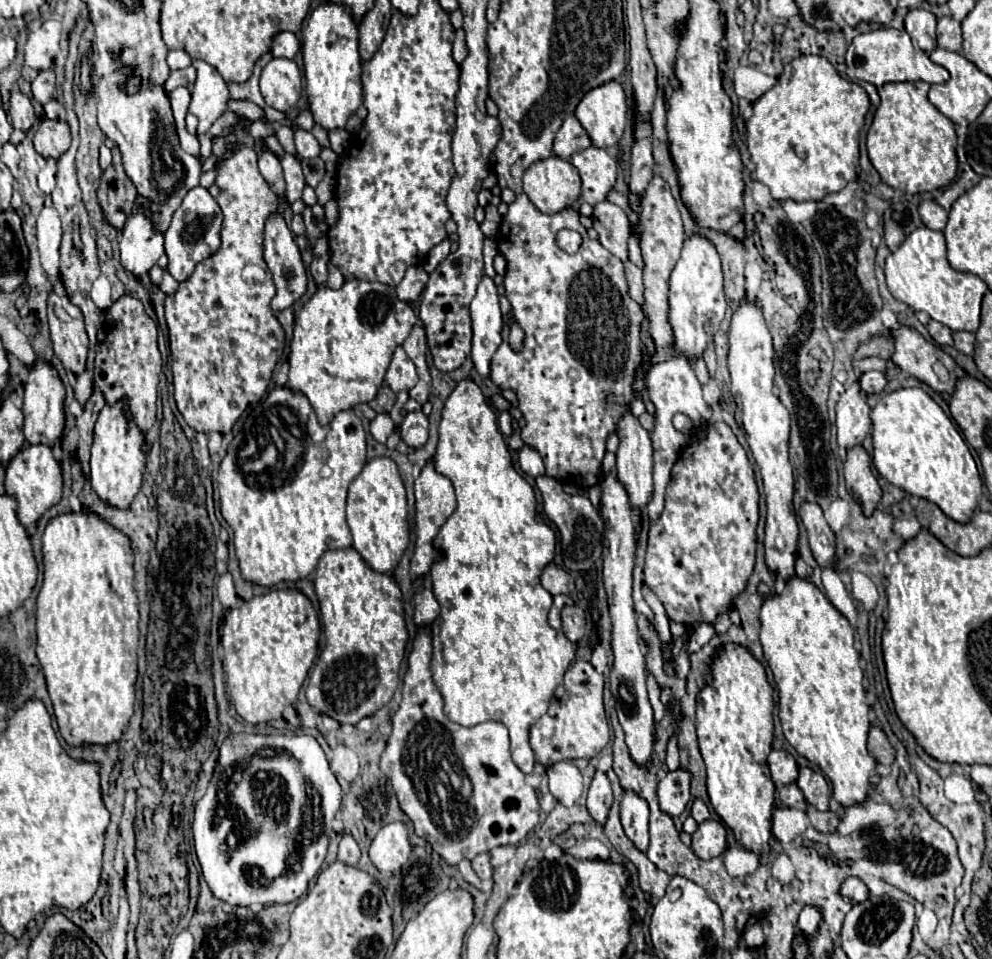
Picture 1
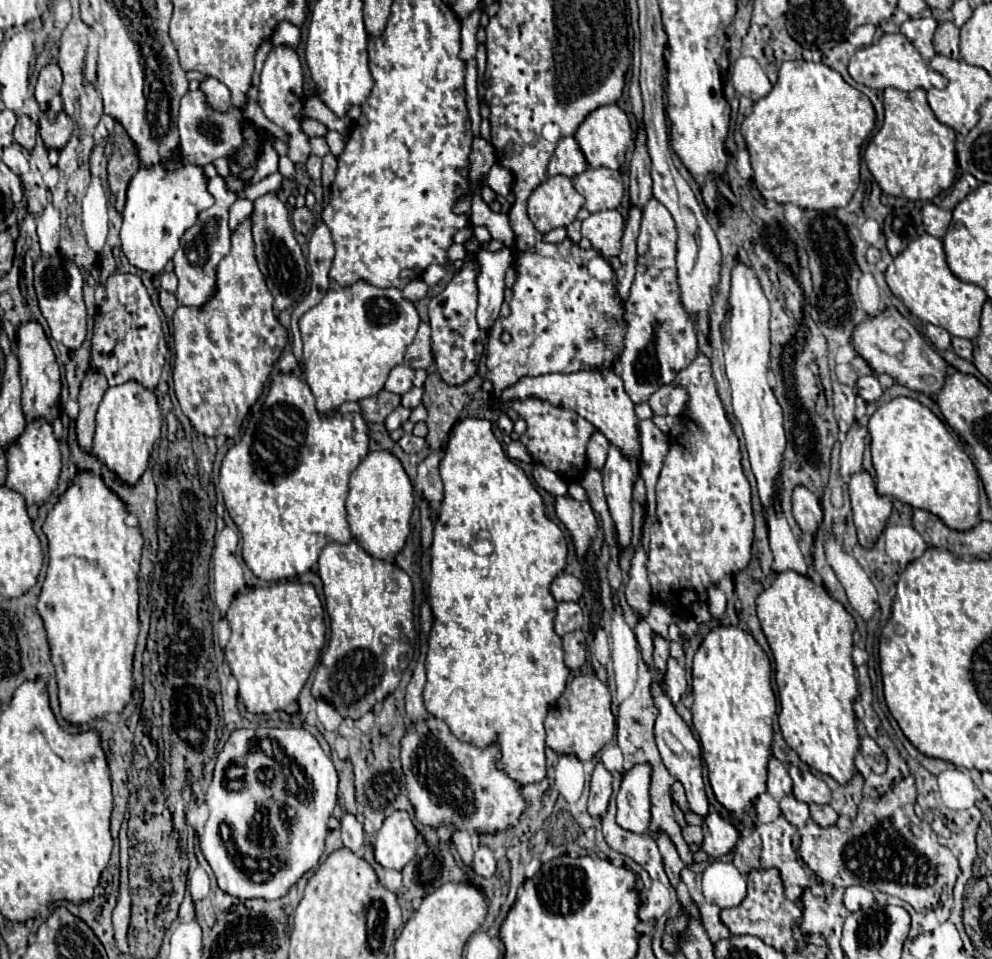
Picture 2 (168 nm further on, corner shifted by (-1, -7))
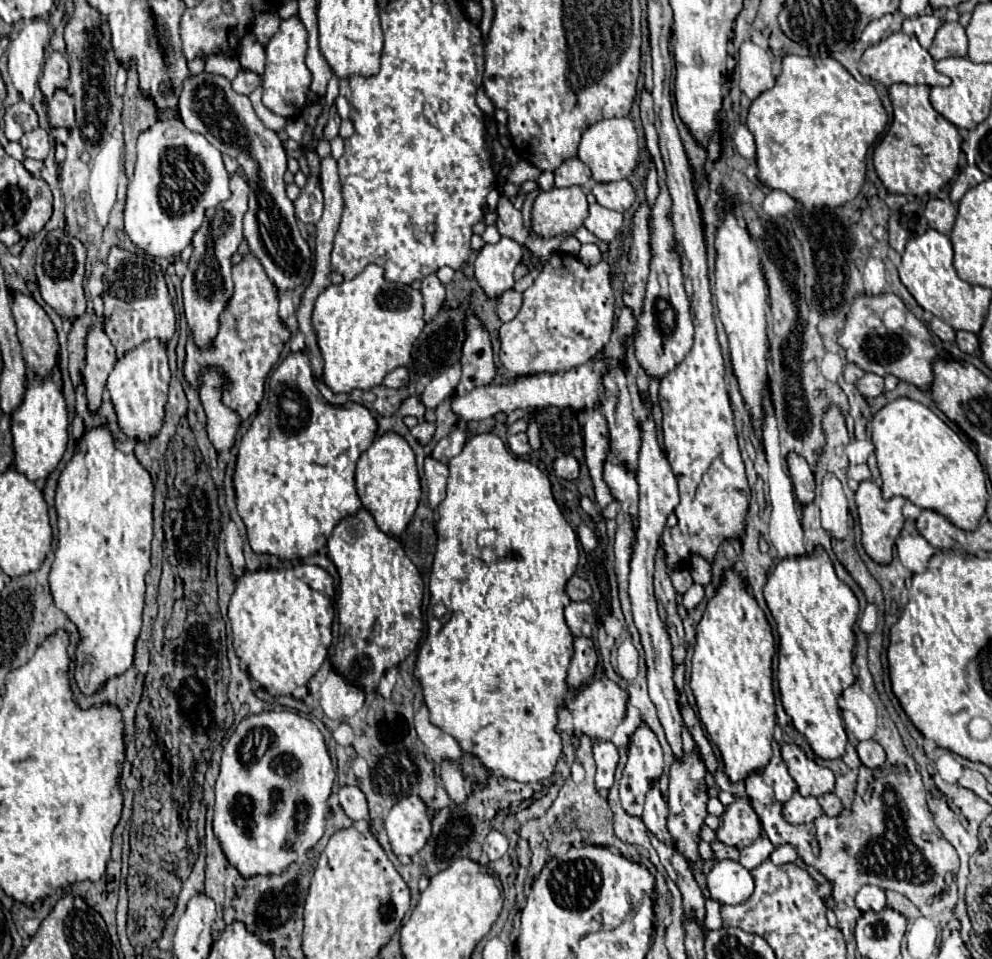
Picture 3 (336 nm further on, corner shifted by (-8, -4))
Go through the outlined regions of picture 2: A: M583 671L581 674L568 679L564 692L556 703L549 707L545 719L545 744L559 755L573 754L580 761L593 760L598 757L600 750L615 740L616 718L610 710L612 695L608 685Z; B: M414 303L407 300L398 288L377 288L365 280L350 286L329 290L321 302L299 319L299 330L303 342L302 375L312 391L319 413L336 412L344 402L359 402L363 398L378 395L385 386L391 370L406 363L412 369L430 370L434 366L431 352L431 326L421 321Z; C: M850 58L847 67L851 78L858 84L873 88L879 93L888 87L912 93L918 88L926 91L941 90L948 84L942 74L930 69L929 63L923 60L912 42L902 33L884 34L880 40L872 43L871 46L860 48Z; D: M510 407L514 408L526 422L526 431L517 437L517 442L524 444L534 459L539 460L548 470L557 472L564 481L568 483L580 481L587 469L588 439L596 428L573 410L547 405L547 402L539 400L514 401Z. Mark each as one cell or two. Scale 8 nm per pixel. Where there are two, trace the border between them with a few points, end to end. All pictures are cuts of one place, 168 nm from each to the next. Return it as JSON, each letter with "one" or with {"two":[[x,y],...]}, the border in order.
{"A":"one","B":{"two":[[421,321],[405,351],[404,360],[406,362]]},"C":"one","D":"one"}

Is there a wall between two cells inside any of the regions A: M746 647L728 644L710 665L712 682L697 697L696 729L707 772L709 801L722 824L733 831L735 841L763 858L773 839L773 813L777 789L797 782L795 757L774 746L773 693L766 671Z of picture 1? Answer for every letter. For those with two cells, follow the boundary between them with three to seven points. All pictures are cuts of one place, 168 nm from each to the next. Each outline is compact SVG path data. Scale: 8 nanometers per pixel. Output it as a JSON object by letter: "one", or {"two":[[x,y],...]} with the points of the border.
{"A":{"two":[[773,745],[766,761],[771,780],[777,788]]}}

